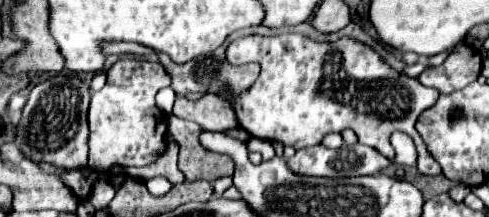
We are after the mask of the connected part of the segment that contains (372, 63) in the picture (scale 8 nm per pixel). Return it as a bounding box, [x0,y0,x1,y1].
[217,33,441,175]

